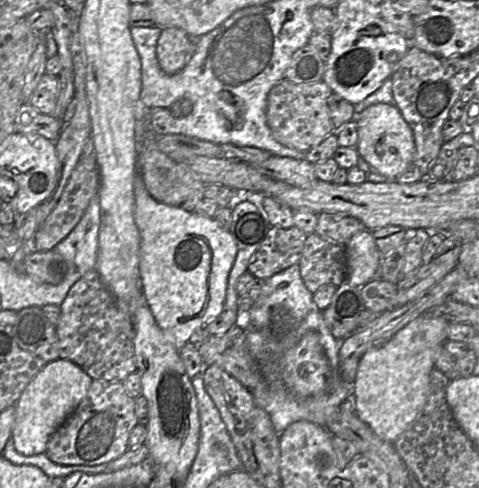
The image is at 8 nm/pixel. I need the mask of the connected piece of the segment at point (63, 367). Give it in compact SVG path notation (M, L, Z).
M59 358L46 363L15 403L16 413L11 433L15 449L28 456L44 452L52 434L75 411L92 381L80 366L70 360Z

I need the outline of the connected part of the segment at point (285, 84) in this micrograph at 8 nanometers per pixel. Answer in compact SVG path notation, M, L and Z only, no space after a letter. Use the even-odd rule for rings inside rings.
M283 78L269 92L266 119L273 137L282 145L308 152L336 131L331 122L328 98L334 93L324 80L306 84Z

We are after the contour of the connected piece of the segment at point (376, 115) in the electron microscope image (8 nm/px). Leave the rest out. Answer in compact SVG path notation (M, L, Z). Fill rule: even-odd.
M373 104L358 113L354 119L358 130L356 149L371 169L375 169L388 180L395 180L413 165L416 151L413 131L396 105Z

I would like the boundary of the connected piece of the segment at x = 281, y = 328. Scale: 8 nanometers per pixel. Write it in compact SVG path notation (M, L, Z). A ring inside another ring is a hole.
M297 263L265 280L258 299L249 310L250 326L265 336L267 342L278 346L315 308L313 294L305 286Z

